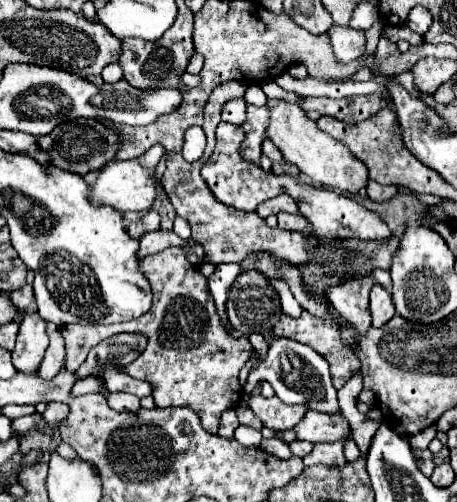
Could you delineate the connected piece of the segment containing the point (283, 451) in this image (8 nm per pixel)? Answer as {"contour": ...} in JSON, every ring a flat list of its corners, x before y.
{"contour":[[270,438,270,440,262,440,260,442,260,448,262,450,266,450,268,454,274,454,274,456,278,456,278,458,290,458,292,456,292,452,290,452,290,448,288,448,288,444,284,442,284,440,280,440,280,438]]}

